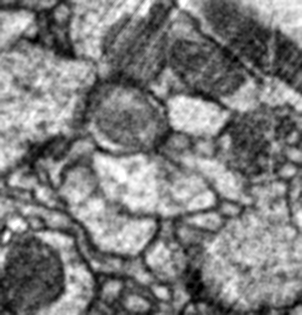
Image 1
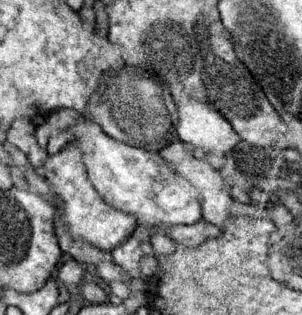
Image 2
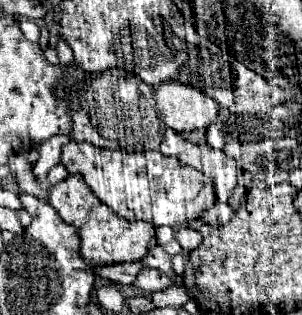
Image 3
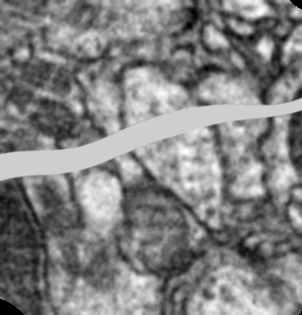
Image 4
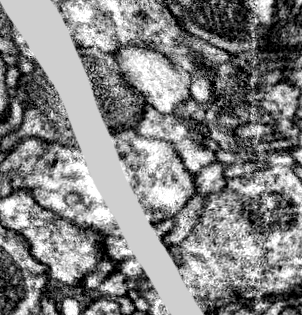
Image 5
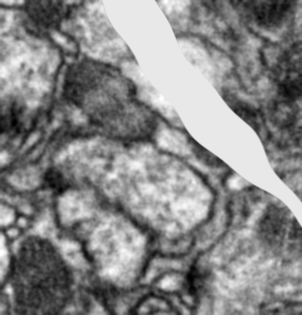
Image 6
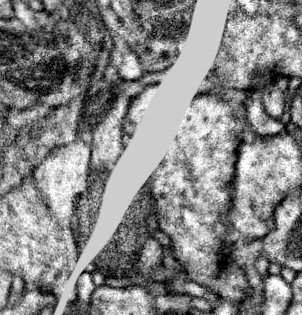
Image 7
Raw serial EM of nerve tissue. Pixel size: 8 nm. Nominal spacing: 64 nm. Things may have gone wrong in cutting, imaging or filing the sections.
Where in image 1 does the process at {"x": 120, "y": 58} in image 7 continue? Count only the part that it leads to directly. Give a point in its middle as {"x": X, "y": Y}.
{"x": 211, "y": 221}

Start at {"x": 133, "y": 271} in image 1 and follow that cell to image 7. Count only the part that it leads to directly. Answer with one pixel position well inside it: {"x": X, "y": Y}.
{"x": 274, "y": 100}

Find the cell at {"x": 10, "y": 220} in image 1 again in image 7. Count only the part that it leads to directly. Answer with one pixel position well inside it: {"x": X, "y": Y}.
{"x": 278, "y": 294}

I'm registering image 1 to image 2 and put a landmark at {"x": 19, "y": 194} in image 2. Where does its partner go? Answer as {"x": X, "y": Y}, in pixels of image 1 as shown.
{"x": 37, "y": 233}

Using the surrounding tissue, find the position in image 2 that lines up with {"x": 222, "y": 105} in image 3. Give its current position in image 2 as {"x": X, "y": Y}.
{"x": 235, "y": 129}

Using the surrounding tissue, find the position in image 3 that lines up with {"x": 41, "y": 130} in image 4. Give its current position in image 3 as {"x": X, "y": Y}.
{"x": 250, "y": 111}

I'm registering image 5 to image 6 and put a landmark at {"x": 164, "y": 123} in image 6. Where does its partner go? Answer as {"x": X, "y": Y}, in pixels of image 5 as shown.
{"x": 149, "y": 107}

